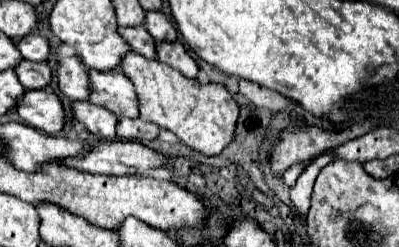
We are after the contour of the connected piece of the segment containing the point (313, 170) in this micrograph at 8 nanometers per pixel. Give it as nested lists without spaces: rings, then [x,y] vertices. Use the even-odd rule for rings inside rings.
[[[322,155],[322,157],[318,157],[300,177],[298,177],[298,181],[296,181],[296,185],[292,187],[292,191],[290,191],[290,197],[292,197],[292,203],[294,203],[294,207],[296,207],[296,211],[302,215],[302,217],[306,217],[306,213],[308,213],[308,209],[310,209],[310,195],[312,195],[312,183],[314,183],[314,179],[318,177],[318,173],[320,173],[320,169],[322,167],[326,167],[328,163],[332,161],[332,157],[330,155]]]

